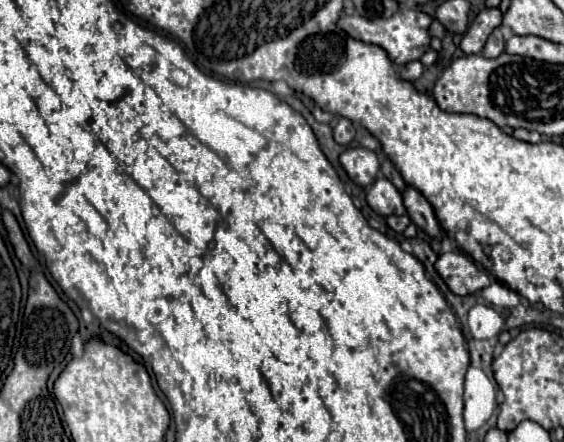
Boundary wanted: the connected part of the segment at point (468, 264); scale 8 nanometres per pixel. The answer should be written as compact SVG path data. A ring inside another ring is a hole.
M461 251L441 255L435 269L455 295L473 295L491 285L491 277Z

